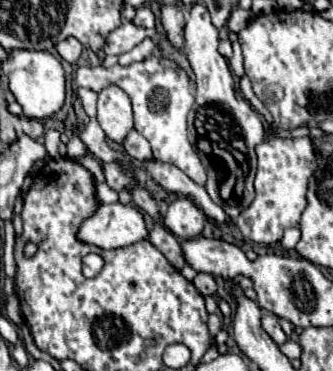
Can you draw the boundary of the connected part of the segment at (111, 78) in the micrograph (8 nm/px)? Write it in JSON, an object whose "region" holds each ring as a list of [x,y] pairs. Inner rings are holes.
{"region":[[[149,56],[141,62],[133,62],[129,66],[115,64],[113,68],[93,68],[93,66],[79,66],[75,72],[77,86],[91,88],[99,92],[107,84],[121,86],[131,102],[133,102],[133,118],[135,118],[135,130],[143,134],[153,150],[153,158],[159,158],[161,162],[169,162],[179,166],[195,184],[205,184],[205,170],[203,164],[193,150],[193,146],[187,140],[187,114],[195,102],[193,92],[189,88],[187,74],[171,60]]]}

